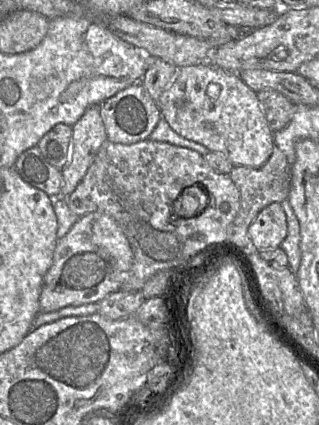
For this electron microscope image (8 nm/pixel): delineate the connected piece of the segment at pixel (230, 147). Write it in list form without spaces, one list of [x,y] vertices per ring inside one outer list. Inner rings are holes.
[[[209,61],[178,69],[177,75],[158,101],[162,116],[182,137],[200,143],[211,152],[224,154],[234,166],[258,168],[270,158],[275,146],[257,93],[237,73],[223,70]]]

